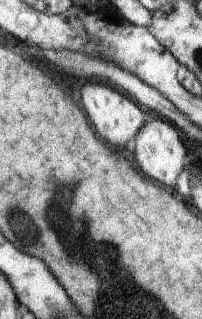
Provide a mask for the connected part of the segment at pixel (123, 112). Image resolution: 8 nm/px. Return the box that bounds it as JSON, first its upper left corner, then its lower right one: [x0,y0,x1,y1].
[81,80,148,150]

